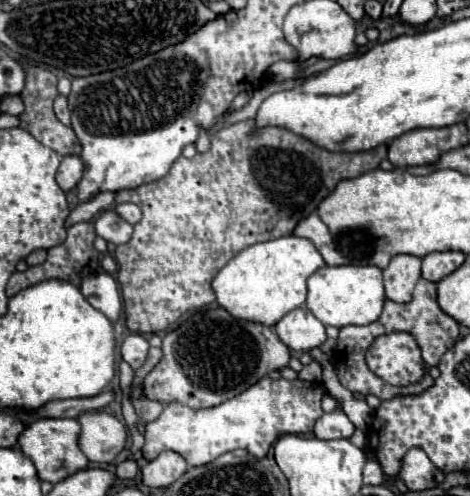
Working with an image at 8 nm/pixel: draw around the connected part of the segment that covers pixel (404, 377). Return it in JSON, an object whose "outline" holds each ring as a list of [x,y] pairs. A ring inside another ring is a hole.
{"outline":[[[408,332],[378,336],[366,350],[366,362],[376,376],[392,386],[410,386],[424,376],[420,346]]]}

